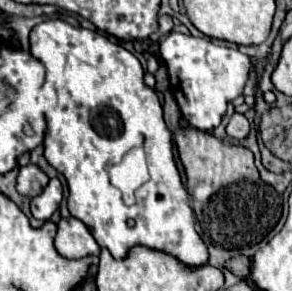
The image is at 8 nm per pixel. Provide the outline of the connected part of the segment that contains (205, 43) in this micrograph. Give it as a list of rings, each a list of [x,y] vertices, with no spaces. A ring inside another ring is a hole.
[[[170,32],[160,44],[160,56],[168,66],[172,92],[180,112],[188,124],[202,132],[212,132],[220,126],[230,100],[242,94],[242,88],[252,68],[252,58],[242,54],[228,42],[208,37],[186,36]]]

